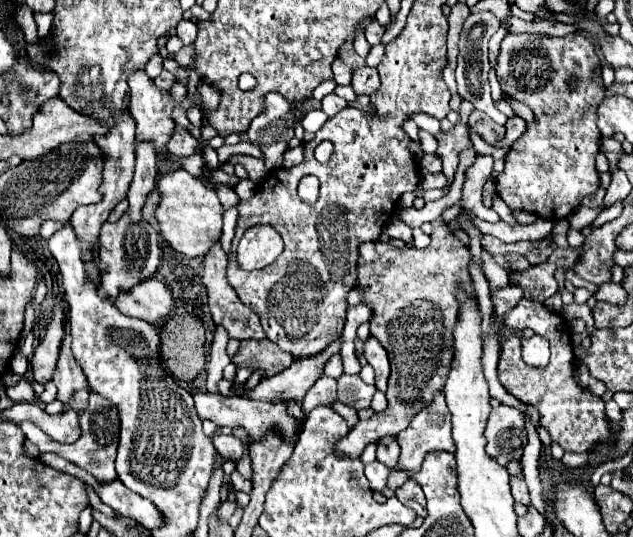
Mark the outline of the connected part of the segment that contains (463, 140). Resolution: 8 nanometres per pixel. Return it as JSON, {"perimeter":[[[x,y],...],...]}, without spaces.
{"perimeter":[[[454,125],[450,131],[440,131],[436,135],[436,141],[438,141],[438,149],[436,153],[442,157],[442,163],[444,163],[444,175],[448,179],[448,185],[444,187],[444,195],[450,191],[450,183],[454,179],[454,173],[456,173],[456,167],[458,167],[458,153],[472,145],[470,137],[468,137],[468,127],[466,125]]]}

